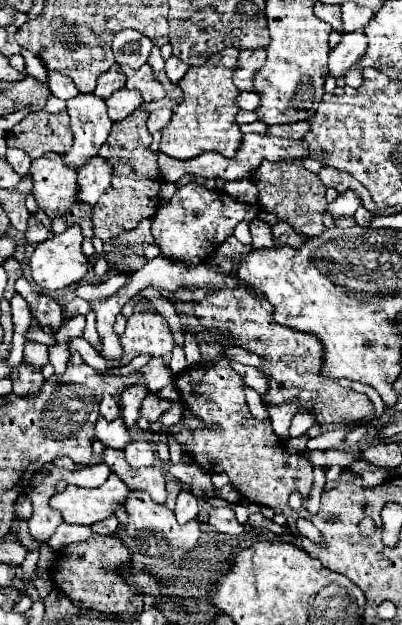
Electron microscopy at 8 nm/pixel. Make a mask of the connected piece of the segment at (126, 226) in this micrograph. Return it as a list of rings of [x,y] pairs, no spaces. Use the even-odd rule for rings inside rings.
[[[136,109],[130,117],[114,123],[104,147],[102,157],[114,165],[114,175],[122,181],[114,181],[110,189],[92,207],[94,235],[102,241],[110,241],[120,237],[122,233],[134,229],[144,217],[152,217],[158,209],[158,191],[162,185],[160,171],[156,167],[156,153],[150,149],[152,135],[146,129],[148,111]]]

